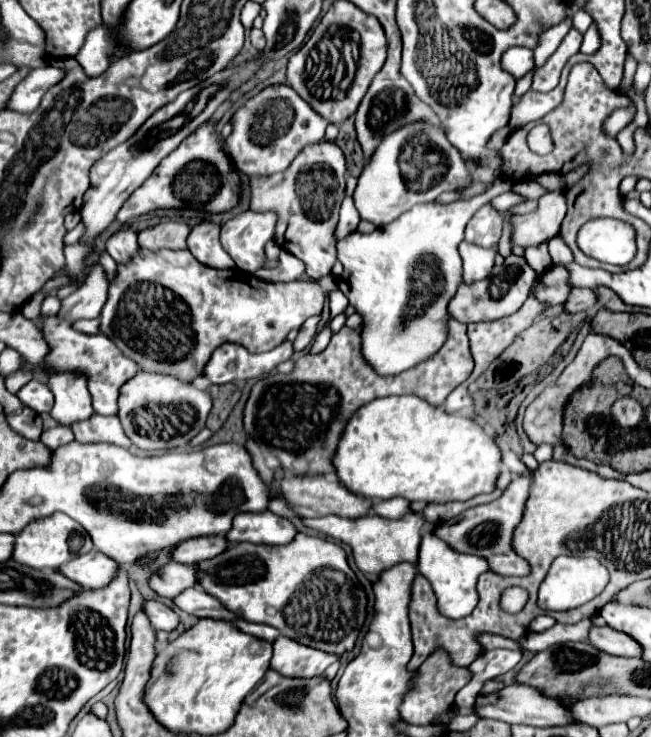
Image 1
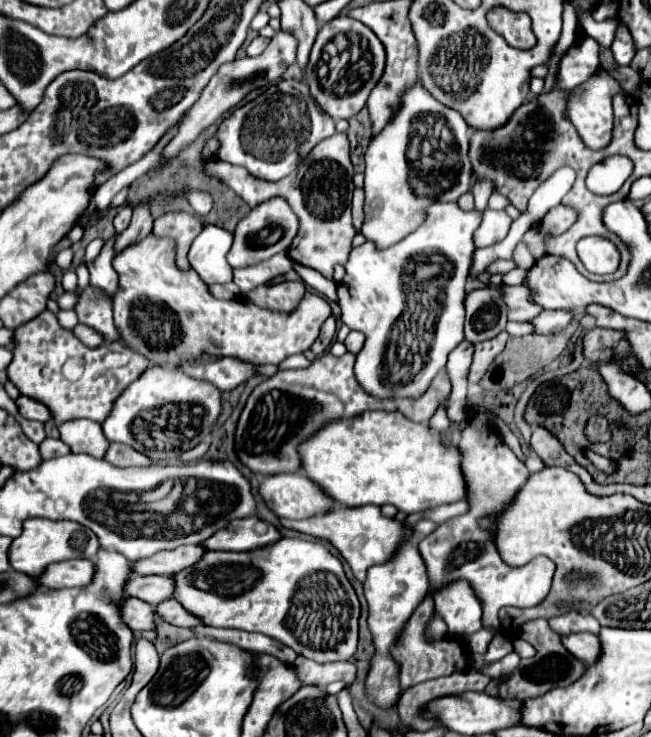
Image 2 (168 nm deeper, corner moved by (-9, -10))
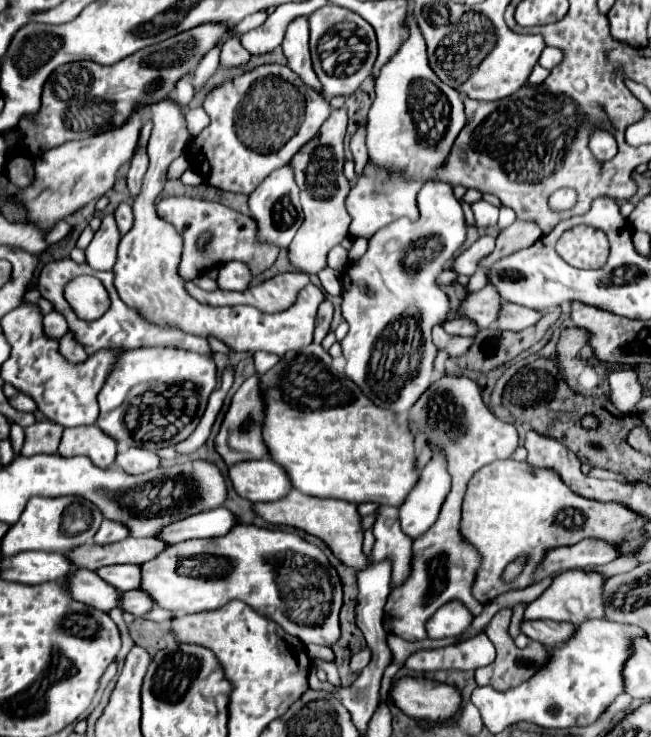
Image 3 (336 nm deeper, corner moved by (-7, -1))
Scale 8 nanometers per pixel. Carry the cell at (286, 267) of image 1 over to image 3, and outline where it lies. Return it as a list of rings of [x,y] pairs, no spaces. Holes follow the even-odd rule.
[[[285,272],[277,274],[257,286],[247,288],[245,292],[205,292],[193,282],[185,282],[187,294],[191,294],[197,302],[209,306],[235,306],[249,304],[259,308],[261,312],[283,312],[291,306],[303,286],[309,284],[309,276],[303,272]]]

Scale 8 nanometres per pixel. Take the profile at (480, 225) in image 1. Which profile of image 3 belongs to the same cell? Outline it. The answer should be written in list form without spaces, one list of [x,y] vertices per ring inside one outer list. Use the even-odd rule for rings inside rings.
[[[479,200],[479,202],[471,204],[471,210],[473,210],[473,216],[475,216],[475,226],[477,228],[485,228],[489,224],[497,224],[499,208],[495,208],[493,204],[489,204],[485,200]]]

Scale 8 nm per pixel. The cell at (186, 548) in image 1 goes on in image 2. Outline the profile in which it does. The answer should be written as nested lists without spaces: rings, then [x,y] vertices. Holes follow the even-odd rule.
[[[181,545],[173,551],[161,551],[141,563],[133,565],[133,571],[139,575],[175,575],[187,567],[193,567],[203,559],[207,549],[203,545]]]

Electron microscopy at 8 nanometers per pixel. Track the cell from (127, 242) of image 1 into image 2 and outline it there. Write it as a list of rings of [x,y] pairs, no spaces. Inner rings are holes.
[[[137,205],[137,207],[133,207],[131,225],[123,233],[119,233],[117,239],[115,239],[115,253],[121,253],[129,245],[145,239],[149,235],[151,227],[153,227],[153,217],[149,213],[149,205]]]

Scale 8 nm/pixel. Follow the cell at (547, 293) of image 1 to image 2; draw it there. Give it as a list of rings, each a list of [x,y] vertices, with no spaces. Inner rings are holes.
[[[521,285],[521,287],[503,287],[503,299],[509,307],[509,321],[527,321],[537,317],[543,309],[531,301],[531,291],[529,287]]]

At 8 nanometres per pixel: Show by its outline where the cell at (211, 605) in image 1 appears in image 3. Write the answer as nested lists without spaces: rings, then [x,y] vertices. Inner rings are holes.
[[[127,590],[127,592],[121,592],[119,596],[119,608],[123,612],[133,614],[135,618],[145,616],[151,606],[153,606],[151,598],[147,598],[147,594],[143,594],[141,590]]]

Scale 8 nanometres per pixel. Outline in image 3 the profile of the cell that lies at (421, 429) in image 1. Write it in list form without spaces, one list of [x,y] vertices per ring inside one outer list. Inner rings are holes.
[[[309,344],[299,350],[291,350],[281,360],[259,376],[259,388],[263,394],[263,442],[269,450],[269,458],[283,466],[291,480],[291,486],[303,494],[319,498],[339,498],[345,502],[375,502],[401,506],[403,498],[415,482],[419,472],[413,464],[413,434],[409,424],[399,426],[395,414],[375,406],[361,390],[339,370],[333,368],[333,358],[321,344]]]

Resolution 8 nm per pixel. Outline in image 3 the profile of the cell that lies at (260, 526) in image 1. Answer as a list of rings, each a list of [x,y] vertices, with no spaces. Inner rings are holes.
[[[215,508],[165,526],[157,538],[167,544],[185,542],[191,538],[215,538],[219,534],[227,534],[231,526],[235,526],[235,516],[227,508]]]

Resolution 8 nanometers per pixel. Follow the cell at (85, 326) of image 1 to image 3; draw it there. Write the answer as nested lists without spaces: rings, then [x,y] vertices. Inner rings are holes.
[[[67,332],[67,334],[59,340],[59,352],[61,352],[61,356],[63,356],[67,362],[71,362],[71,364],[85,362],[85,358],[87,358],[83,346],[79,346],[79,342],[75,342],[75,338],[71,338],[71,332]]]

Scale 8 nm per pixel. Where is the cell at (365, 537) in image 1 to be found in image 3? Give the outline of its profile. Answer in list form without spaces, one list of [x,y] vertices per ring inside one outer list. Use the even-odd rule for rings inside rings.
[[[289,490],[287,498],[275,500],[275,502],[261,502],[253,506],[255,514],[259,514],[265,522],[277,524],[277,526],[293,526],[299,528],[311,536],[317,536],[323,540],[331,552],[347,566],[359,570],[359,566],[367,566],[369,558],[363,554],[361,544],[363,544],[363,530],[361,530],[361,518],[355,510],[355,504],[335,500],[335,498],[315,498],[301,494],[299,490]]]

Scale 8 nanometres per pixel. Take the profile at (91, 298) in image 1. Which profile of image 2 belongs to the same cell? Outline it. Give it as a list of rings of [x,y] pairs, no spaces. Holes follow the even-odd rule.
[[[111,239],[105,243],[101,255],[93,263],[87,263],[87,269],[91,273],[91,285],[105,291],[111,297],[117,293],[117,273],[111,267],[113,255],[115,253],[113,253],[113,239]]]

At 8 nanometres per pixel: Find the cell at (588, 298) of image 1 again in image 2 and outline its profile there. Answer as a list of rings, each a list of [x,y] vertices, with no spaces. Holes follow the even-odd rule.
[[[561,309],[561,311],[543,311],[539,317],[533,319],[537,333],[549,335],[549,333],[559,333],[563,331],[573,319],[573,311]]]

